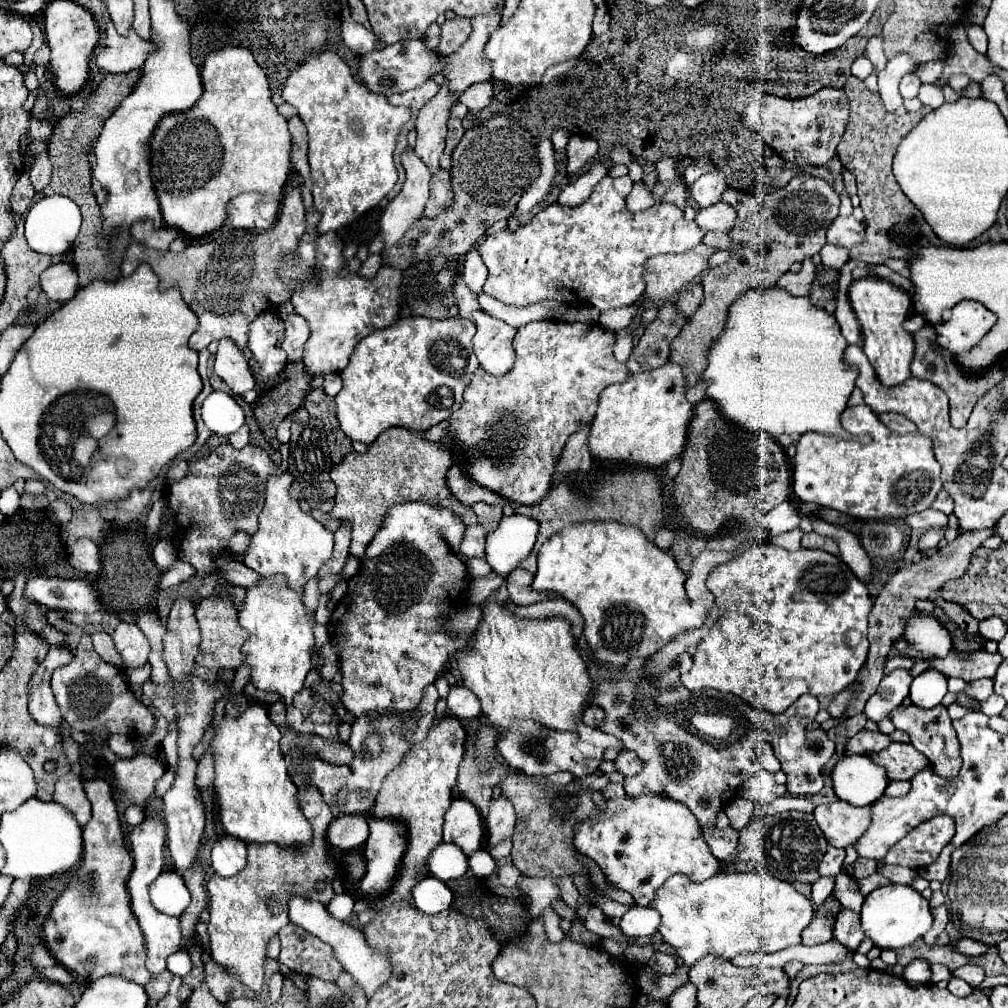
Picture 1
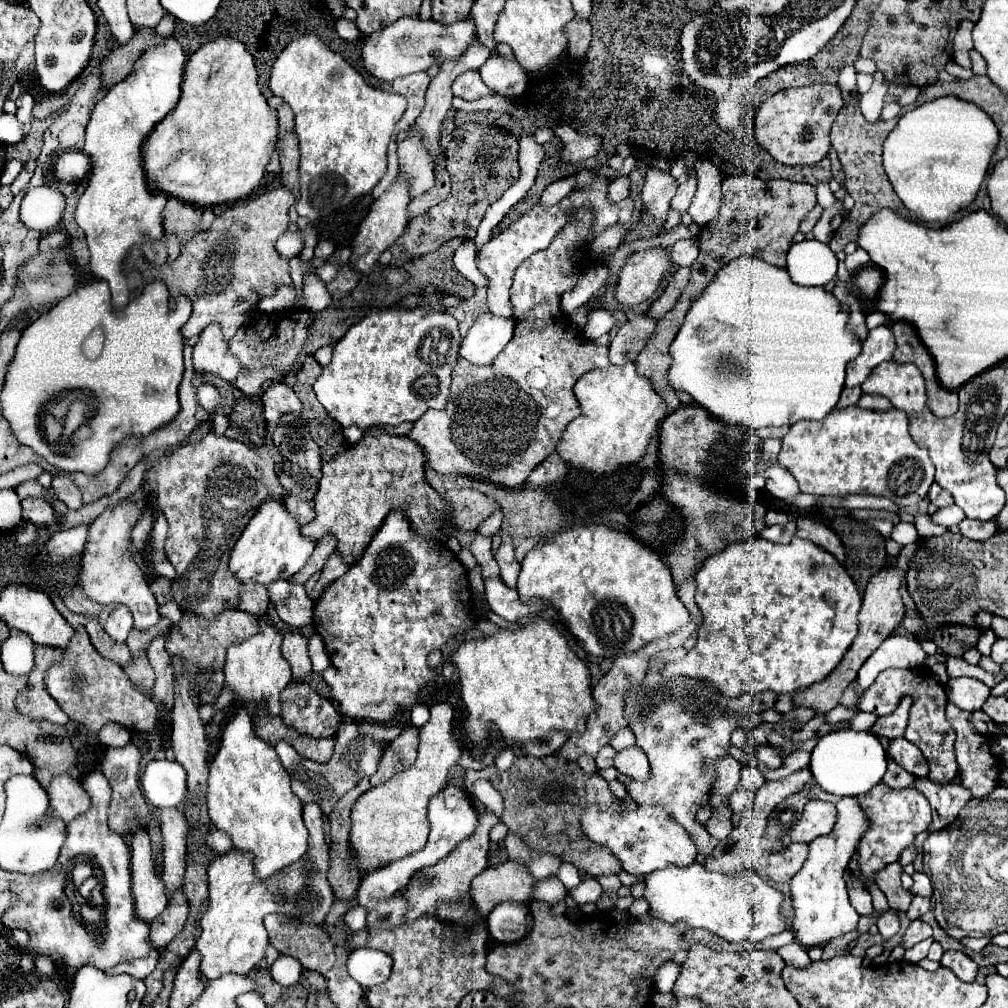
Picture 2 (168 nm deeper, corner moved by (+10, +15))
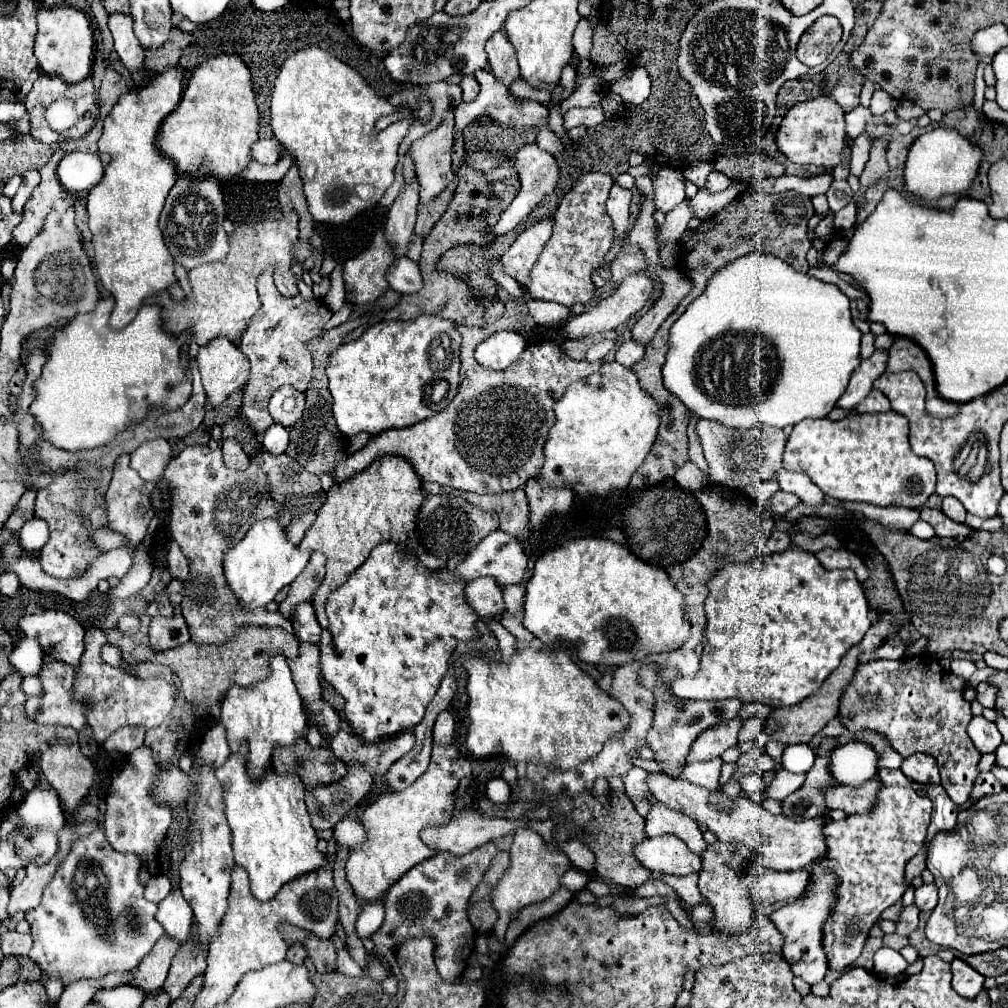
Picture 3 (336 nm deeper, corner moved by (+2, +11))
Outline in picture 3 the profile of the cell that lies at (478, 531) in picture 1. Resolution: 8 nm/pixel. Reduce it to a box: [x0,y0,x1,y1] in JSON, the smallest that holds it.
[502,586,524,614]

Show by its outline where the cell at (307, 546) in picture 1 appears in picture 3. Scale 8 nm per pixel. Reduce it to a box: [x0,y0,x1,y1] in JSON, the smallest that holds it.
[224,520,310,610]

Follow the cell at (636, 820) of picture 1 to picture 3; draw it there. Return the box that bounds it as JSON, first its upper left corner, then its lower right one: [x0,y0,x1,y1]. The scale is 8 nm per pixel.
[634,834,702,876]

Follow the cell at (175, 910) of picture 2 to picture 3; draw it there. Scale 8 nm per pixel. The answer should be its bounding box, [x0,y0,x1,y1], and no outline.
[130,934,180,994]

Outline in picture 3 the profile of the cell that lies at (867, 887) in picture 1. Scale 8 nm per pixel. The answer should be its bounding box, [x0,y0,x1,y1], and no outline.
[904,848,926,886]

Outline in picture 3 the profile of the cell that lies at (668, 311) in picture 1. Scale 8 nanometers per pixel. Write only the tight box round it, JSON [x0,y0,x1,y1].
[616,338,646,368]

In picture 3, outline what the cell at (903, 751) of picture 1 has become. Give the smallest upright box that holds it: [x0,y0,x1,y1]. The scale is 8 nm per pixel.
[902,754,940,784]

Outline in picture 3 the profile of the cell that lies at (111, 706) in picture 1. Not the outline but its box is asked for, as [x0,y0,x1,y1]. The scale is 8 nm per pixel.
[72,628,174,744]

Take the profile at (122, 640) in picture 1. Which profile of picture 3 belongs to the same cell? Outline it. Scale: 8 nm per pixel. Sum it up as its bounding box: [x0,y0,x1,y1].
[118,614,140,636]

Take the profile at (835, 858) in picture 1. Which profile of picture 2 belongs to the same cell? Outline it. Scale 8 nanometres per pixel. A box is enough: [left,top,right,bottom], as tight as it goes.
[766,844,808,884]

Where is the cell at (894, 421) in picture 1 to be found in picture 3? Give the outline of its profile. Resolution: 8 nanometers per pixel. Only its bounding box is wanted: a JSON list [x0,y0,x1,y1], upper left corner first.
[856,390,890,412]

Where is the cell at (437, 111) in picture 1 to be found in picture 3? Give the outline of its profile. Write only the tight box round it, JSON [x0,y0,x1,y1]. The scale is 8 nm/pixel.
[384,178,420,258]

